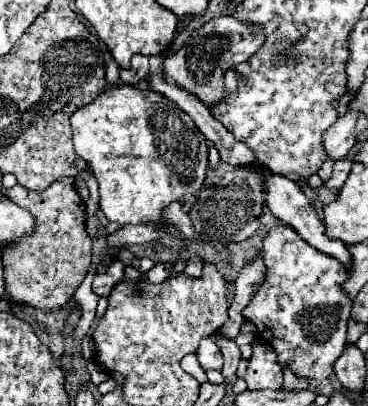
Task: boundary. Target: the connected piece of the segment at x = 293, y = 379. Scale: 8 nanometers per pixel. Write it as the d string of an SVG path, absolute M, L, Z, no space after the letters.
M289 366L283 368L284 382L282 388L284 390L305 390L308 388L308 380L306 378L299 378L295 376Z

